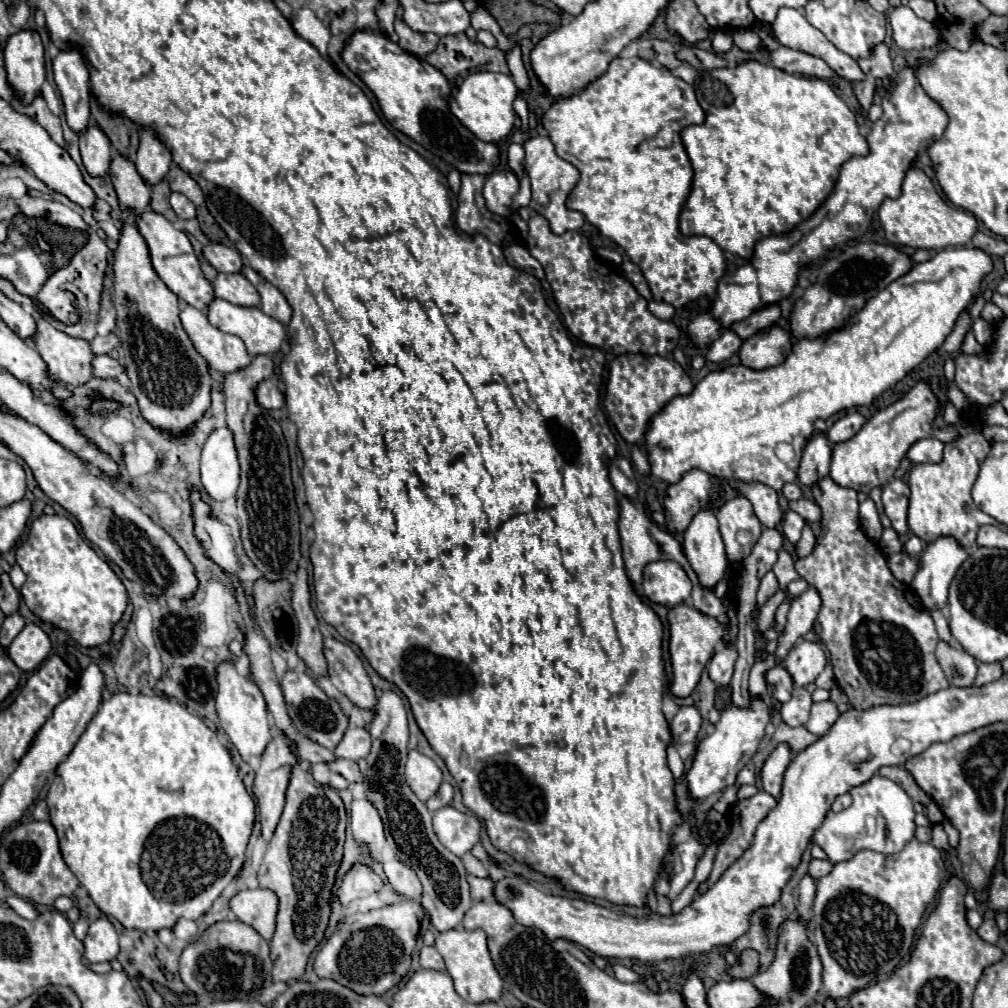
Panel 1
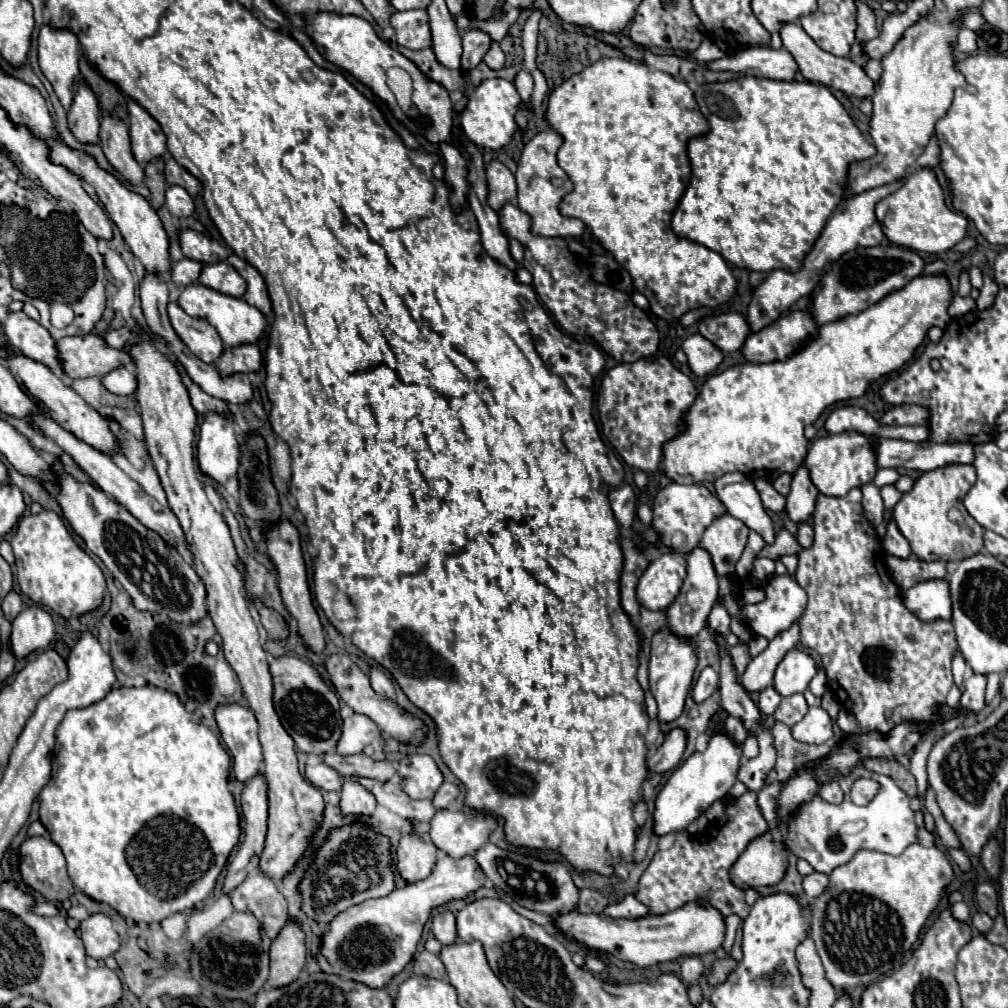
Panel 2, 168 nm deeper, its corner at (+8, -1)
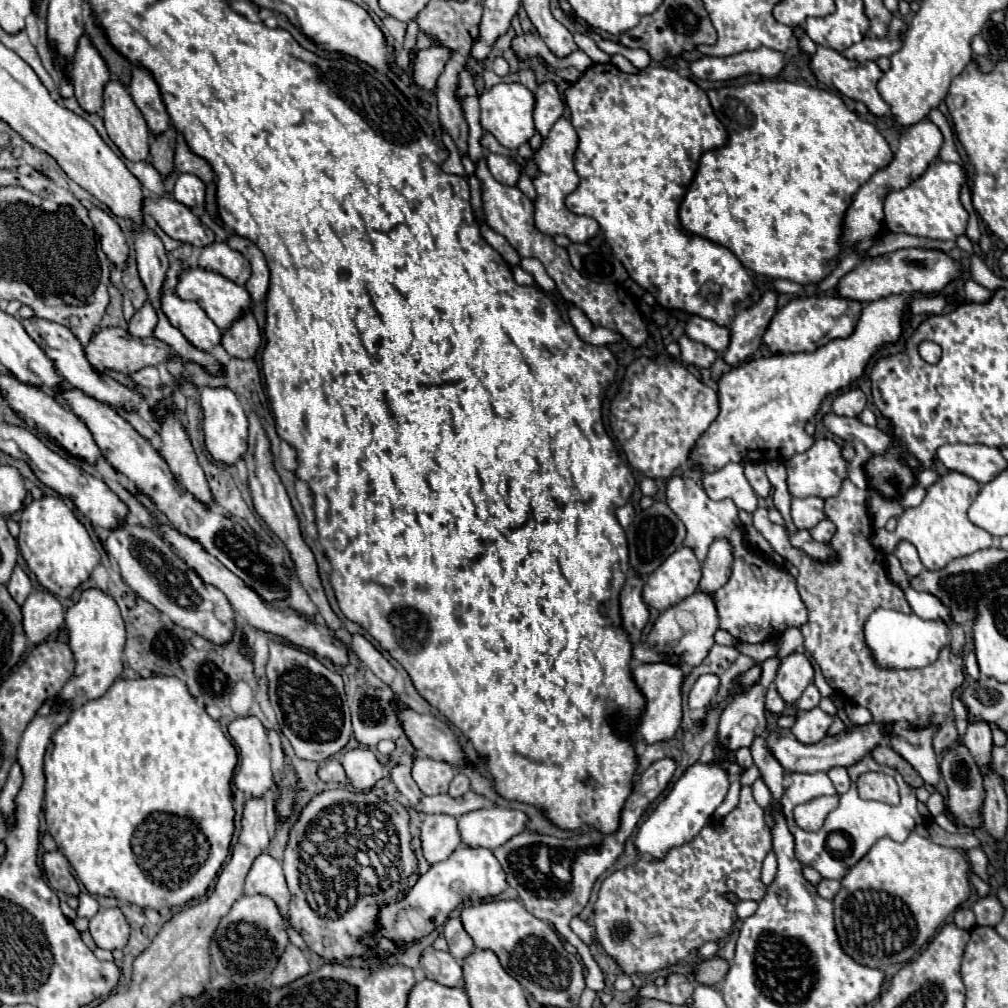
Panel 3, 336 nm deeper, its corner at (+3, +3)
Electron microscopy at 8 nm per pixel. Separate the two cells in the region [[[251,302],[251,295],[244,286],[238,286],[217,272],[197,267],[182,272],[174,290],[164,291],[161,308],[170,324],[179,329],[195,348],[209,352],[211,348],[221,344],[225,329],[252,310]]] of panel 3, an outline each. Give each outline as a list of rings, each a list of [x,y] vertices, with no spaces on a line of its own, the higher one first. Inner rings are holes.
[[[201,267],[188,268],[182,272],[179,284],[174,288],[174,291],[183,300],[197,302],[222,331],[230,328],[234,321],[239,320],[243,314],[252,310],[252,298],[244,286],[238,286],[225,276],[221,276],[217,272],[210,272],[210,270],[203,270]]]
[[[164,291],[161,308],[171,325],[199,350],[209,352],[221,344],[223,331],[207,316],[197,302],[183,300],[172,291]]]

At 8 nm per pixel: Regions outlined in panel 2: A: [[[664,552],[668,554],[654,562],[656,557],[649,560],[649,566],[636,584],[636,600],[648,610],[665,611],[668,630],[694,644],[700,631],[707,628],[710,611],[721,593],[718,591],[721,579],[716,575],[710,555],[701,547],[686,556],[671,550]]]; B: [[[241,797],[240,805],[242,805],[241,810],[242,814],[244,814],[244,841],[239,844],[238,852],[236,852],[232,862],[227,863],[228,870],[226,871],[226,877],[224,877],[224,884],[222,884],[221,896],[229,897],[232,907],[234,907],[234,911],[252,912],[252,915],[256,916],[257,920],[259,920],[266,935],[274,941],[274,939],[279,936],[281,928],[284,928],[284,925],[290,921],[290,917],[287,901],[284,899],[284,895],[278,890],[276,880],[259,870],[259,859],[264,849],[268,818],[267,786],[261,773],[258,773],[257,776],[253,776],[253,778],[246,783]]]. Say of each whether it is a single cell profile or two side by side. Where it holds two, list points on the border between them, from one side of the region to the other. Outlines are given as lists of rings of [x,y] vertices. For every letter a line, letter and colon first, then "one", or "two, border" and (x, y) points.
A: two, border (685, 556), (686, 575), (677, 595), (665, 610)
B: two, border (258, 869), (255, 868), (229, 896)

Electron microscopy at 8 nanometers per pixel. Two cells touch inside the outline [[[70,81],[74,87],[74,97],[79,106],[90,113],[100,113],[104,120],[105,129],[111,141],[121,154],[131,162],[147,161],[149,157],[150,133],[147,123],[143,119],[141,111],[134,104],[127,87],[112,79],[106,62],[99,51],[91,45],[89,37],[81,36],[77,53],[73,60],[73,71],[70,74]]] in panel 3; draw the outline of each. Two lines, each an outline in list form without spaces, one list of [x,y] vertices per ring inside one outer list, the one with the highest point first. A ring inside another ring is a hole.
[[[81,36],[70,74],[74,97],[79,106],[85,112],[100,113],[105,86],[111,80],[112,76],[99,51],[91,45],[89,37]]]
[[[112,79],[105,86],[103,93],[103,106],[100,115],[104,120],[105,129],[111,141],[121,154],[131,162],[147,161],[149,157],[150,133],[141,111],[134,104],[127,87]]]

